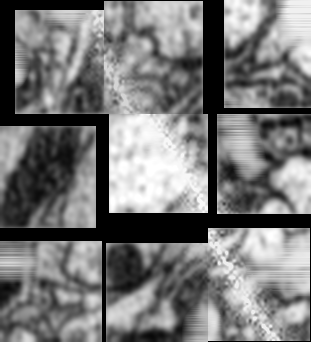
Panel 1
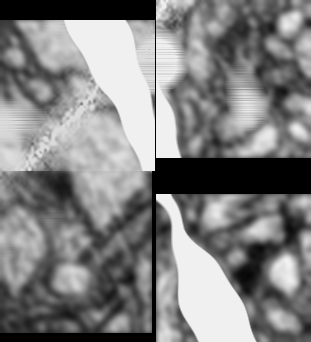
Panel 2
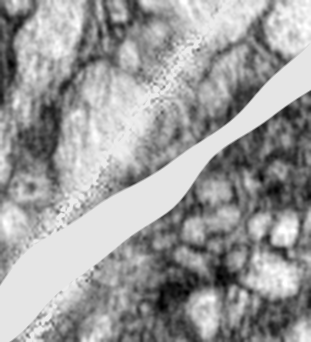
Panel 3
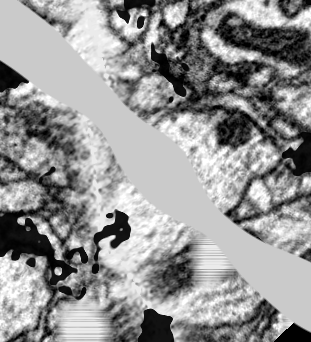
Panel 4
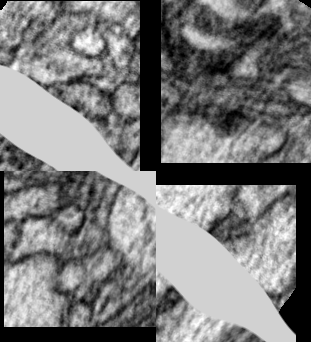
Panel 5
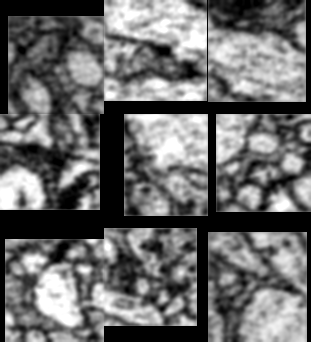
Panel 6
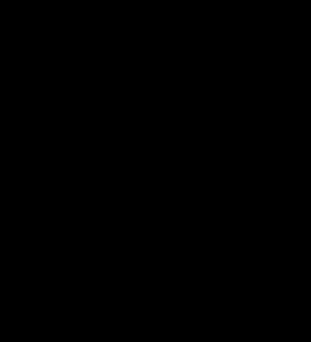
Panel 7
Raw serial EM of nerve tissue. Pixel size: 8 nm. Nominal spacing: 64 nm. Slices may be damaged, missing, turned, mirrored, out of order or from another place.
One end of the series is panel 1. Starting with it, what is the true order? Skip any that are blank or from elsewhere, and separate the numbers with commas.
1, 4, 5, 6, 3, 2

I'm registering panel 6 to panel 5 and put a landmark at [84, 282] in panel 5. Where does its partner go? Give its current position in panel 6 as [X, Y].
[283, 146]

